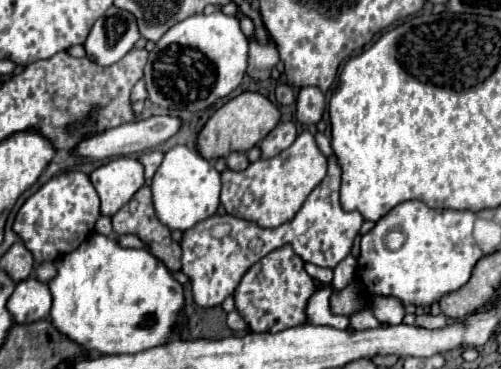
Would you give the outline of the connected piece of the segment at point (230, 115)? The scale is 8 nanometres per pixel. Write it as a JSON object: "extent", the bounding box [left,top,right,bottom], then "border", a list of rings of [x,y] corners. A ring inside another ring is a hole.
{"extent":[198,93,280,159],"border":[[[240,93],[238,97],[230,99],[226,105],[222,105],[204,125],[204,129],[198,135],[198,149],[204,159],[218,159],[218,157],[228,157],[230,153],[242,151],[246,153],[254,145],[258,145],[280,121],[280,111],[278,107],[266,99],[260,93]]]}

